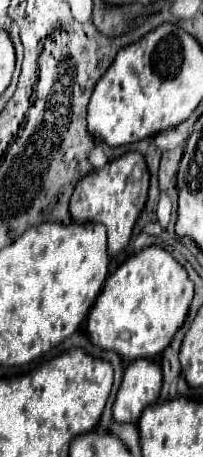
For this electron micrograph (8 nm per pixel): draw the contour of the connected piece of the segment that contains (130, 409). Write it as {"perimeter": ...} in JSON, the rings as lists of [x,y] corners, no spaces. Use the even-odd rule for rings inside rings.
{"perimeter":[[[135,360],[127,366],[113,404],[113,418],[119,424],[137,422],[143,408],[157,402],[161,392],[161,368],[153,360]]]}

